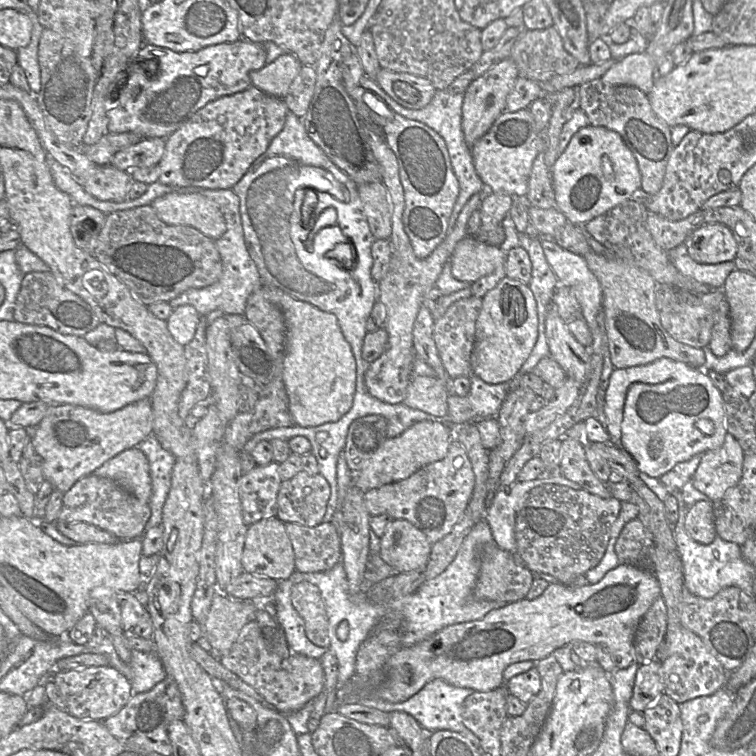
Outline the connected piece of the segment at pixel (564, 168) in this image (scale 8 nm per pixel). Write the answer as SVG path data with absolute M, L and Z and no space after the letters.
M589 125L573 135L551 168L551 178L556 208L575 225L585 225L642 189L635 156L618 132L602 126Z

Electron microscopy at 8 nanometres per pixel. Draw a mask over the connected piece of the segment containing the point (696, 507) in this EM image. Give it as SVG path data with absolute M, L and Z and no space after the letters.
M698 501L687 511L685 530L696 542L708 545L717 535L713 504L708 501Z

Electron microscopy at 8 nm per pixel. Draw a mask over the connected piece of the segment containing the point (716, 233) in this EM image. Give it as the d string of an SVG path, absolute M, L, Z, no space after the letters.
M707 223L691 232L684 241L690 257L702 264L733 261L737 242L729 227L721 223Z

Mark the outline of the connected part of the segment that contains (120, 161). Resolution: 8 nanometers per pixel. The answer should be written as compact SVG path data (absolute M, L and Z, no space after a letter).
M143 138L123 148L112 158L110 165L131 172L136 168L158 165L165 152L166 139Z

